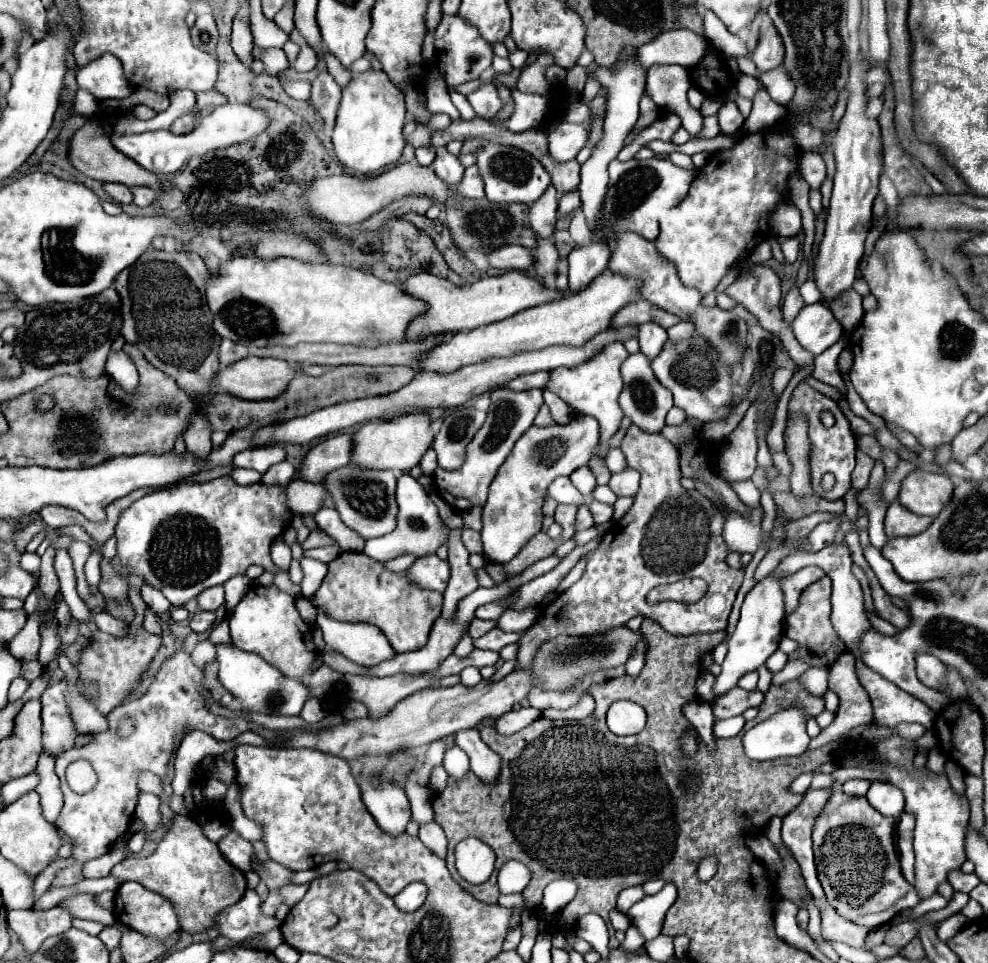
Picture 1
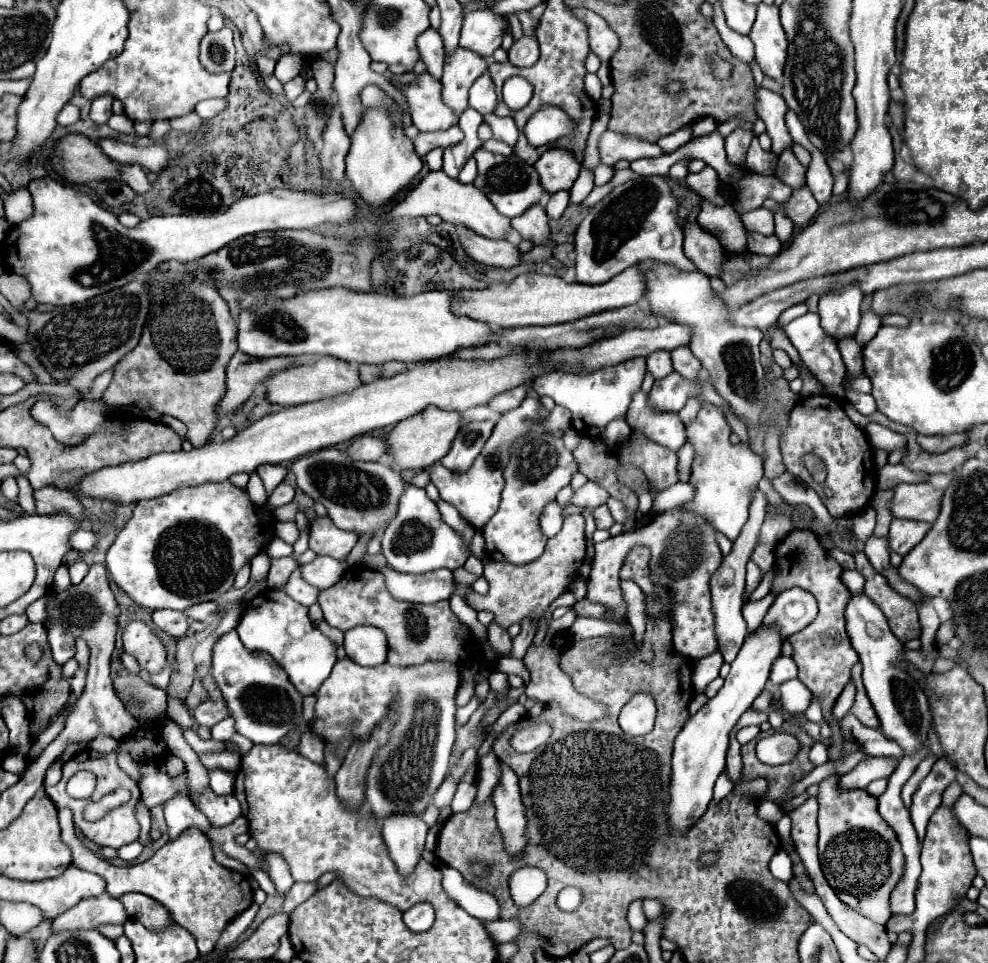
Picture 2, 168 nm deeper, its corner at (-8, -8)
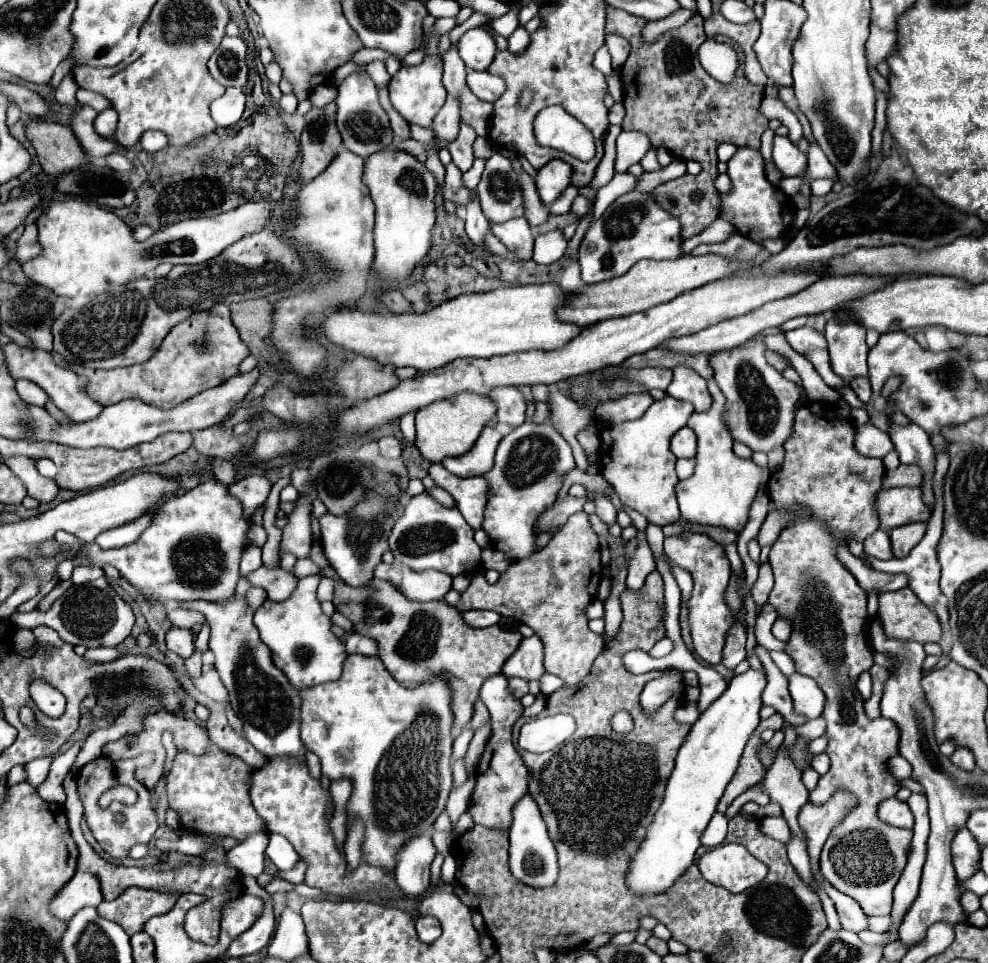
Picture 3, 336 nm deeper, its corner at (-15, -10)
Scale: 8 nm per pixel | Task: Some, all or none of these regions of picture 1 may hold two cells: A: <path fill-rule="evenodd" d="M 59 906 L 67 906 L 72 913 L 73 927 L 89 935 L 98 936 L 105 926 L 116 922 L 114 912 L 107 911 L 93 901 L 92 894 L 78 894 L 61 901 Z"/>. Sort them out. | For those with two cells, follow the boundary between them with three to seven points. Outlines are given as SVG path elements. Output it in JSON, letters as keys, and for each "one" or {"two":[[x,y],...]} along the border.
{"A":{"two":[[74,918],[96,920],[105,925]]}}

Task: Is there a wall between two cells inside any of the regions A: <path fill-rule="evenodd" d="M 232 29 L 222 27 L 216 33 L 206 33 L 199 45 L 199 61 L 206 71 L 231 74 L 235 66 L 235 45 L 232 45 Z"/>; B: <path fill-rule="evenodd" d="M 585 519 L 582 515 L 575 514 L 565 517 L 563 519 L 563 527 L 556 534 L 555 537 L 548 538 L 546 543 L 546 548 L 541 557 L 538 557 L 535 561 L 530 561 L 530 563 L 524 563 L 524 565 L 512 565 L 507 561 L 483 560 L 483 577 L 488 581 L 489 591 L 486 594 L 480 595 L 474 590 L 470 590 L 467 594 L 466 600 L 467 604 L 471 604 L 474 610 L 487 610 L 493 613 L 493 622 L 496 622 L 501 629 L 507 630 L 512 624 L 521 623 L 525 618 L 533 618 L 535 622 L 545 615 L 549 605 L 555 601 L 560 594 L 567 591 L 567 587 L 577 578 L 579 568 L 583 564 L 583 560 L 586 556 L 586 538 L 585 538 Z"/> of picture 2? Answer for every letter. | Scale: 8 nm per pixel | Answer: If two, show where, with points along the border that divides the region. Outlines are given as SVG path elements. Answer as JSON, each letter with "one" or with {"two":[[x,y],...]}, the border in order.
{"A":"one","B":"one"}

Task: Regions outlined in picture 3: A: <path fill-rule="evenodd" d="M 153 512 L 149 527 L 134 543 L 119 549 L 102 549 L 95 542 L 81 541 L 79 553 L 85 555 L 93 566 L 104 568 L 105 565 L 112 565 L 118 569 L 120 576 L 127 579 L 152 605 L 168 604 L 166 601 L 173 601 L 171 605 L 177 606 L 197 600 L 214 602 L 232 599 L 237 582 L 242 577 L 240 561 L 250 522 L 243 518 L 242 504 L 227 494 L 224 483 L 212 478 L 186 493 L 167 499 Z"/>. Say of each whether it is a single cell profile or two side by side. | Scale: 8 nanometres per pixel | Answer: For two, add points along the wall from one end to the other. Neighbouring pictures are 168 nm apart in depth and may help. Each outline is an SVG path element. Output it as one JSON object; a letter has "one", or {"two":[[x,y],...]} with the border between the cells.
{"A":"one"}

